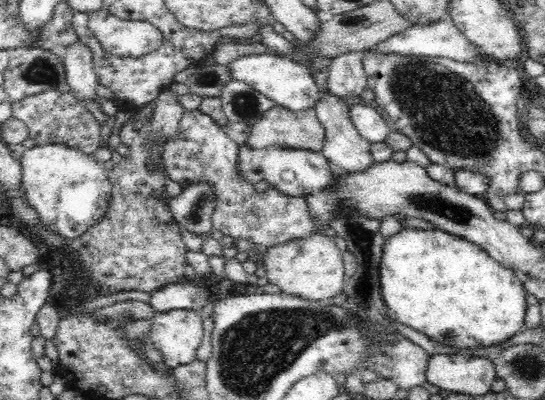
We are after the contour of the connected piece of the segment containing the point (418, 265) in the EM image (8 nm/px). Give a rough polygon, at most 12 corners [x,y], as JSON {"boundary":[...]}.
{"boundary":[[436,229],[386,237],[391,314],[464,349],[521,331],[520,275]]}

